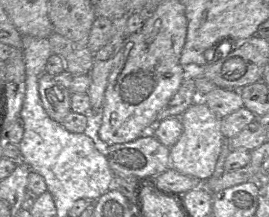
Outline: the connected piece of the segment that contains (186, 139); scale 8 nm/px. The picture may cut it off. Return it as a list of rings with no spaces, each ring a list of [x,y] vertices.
[[[196,100],[182,113],[180,120],[183,132],[178,141],[170,147],[171,168],[196,178],[199,182],[206,182],[213,176],[225,139],[221,129],[221,118],[204,102]]]

